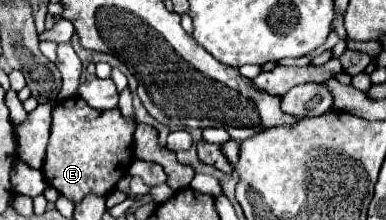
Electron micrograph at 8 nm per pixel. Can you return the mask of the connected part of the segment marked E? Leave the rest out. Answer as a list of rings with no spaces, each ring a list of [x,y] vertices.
[[[80,96],[60,100],[52,104],[50,144],[44,158],[44,176],[62,196],[72,202],[80,202],[86,194],[106,196],[114,190],[116,182],[128,172],[132,164],[132,132],[134,124],[128,124],[120,110],[96,112],[88,108]]]

